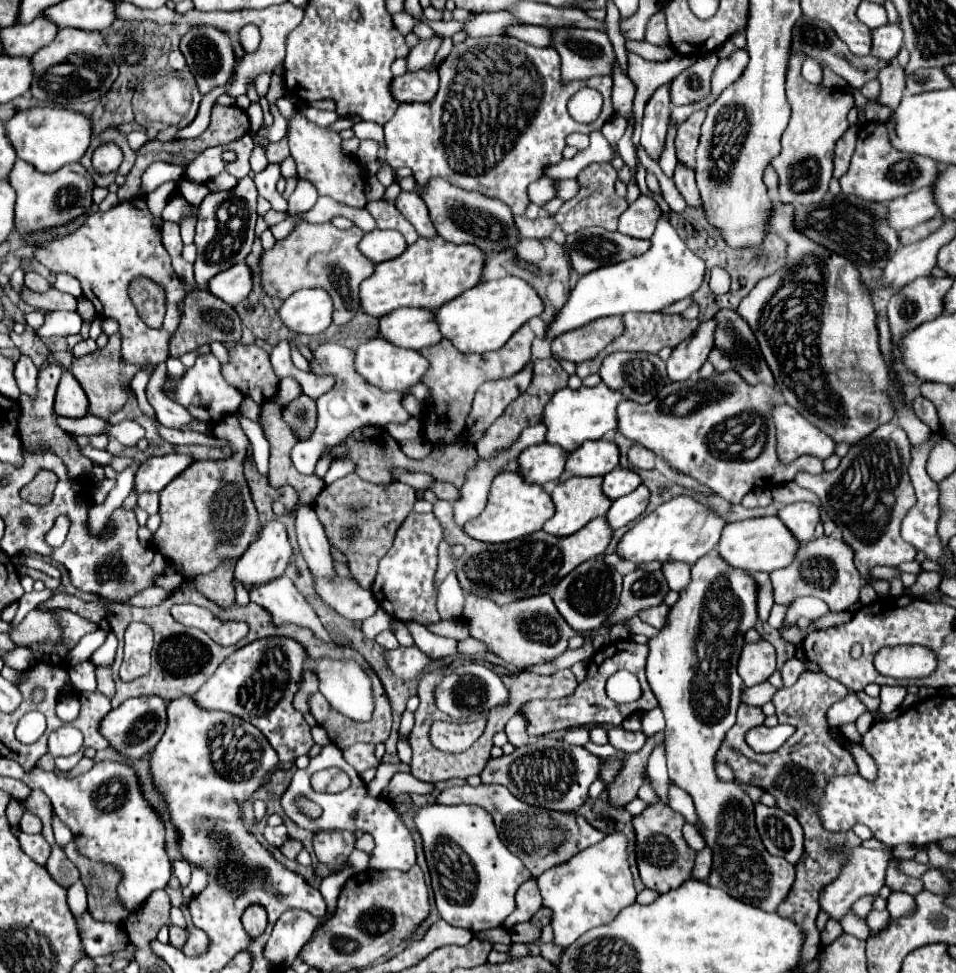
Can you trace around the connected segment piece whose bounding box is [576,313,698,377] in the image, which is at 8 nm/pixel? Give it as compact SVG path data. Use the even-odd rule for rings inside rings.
M626 313L624 317L624 325L626 325L626 333L618 339L614 339L606 349L602 349L594 359L578 363L576 365L576 375L578 377L588 377L592 373L600 371L600 365L604 361L604 357L608 357L610 353L616 351L646 351L646 353L658 353L662 347L676 347L680 345L686 337L690 337L690 333L694 333L694 329L698 327L698 319L688 321L682 315L662 315L662 313Z

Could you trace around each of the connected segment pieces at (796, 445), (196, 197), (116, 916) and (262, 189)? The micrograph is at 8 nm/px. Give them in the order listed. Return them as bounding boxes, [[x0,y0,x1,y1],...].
[[772,401,836,461],[178,178,210,205],[64,843,128,925],[254,163,288,213]]

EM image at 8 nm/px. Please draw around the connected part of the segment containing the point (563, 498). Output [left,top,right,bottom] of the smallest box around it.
[544,477,612,537]

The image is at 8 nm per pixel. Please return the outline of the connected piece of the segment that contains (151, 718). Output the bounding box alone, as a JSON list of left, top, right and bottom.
[102,695,166,759]

